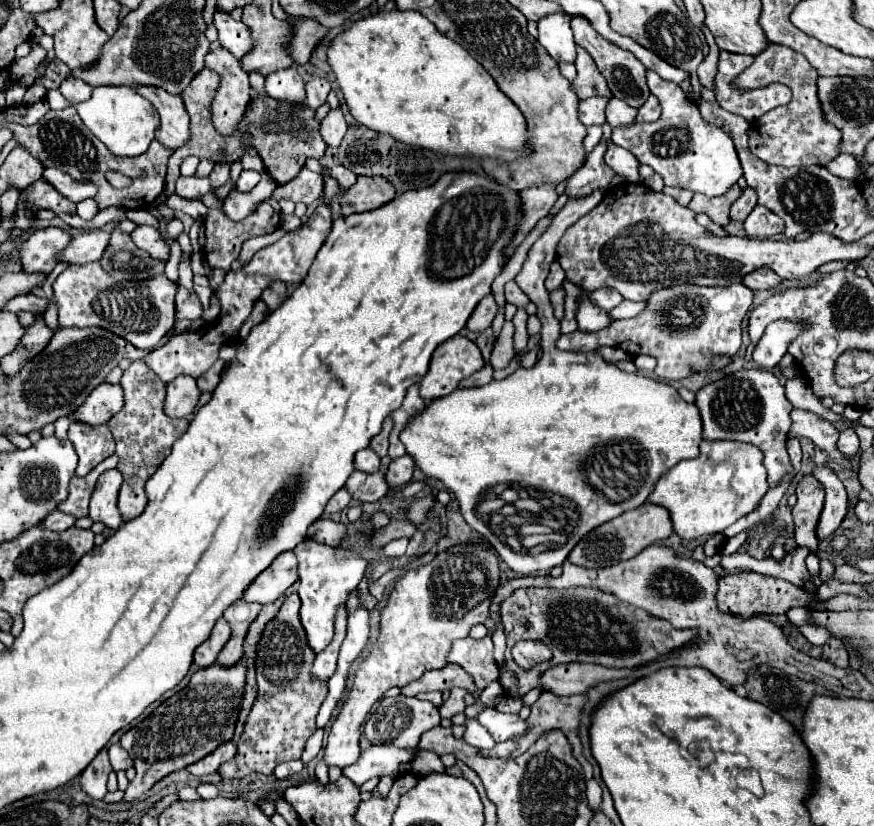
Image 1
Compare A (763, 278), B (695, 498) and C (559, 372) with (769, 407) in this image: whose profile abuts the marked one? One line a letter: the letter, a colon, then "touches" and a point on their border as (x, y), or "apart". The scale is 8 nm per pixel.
A: apart
B: touches (747, 443)
C: touches (700, 418)

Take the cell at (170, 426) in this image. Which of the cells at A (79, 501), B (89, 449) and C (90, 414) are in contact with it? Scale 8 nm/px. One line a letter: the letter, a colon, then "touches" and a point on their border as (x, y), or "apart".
A: touches (117, 460)
B: touches (113, 438)
C: touches (122, 405)

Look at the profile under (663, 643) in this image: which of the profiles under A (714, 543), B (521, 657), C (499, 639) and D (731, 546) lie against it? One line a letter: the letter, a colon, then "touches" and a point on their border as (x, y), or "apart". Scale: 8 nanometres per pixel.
A: apart
B: touches (529, 640)
C: touches (506, 640)
D: apart

